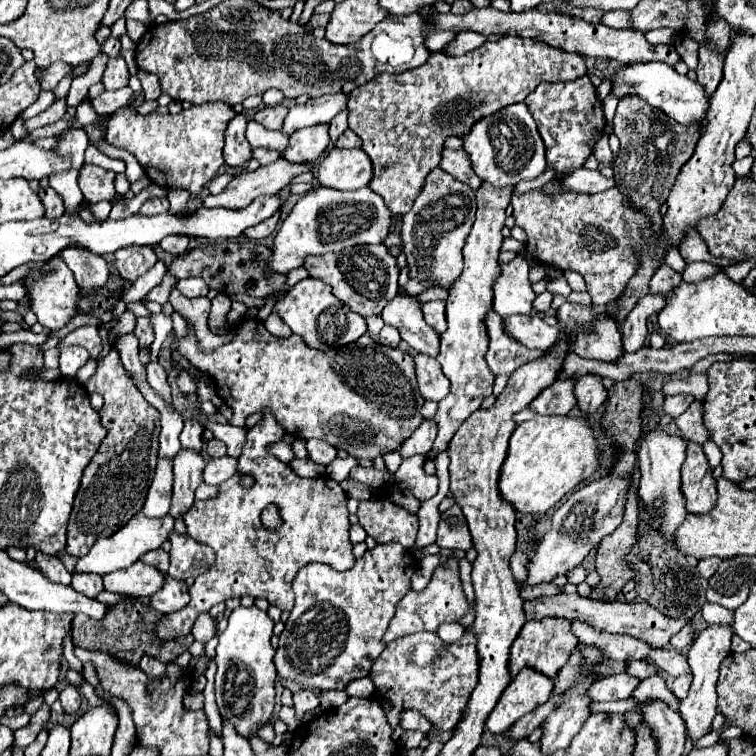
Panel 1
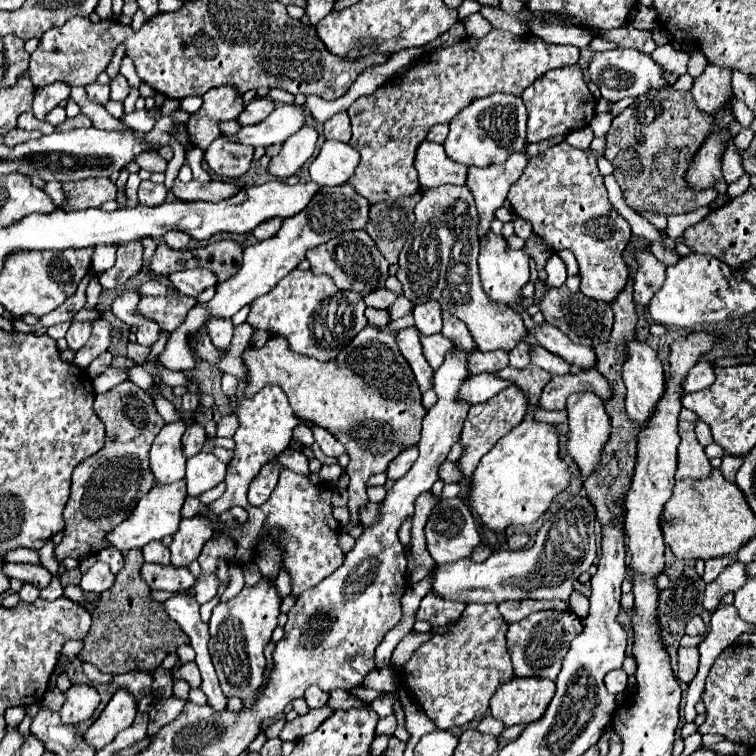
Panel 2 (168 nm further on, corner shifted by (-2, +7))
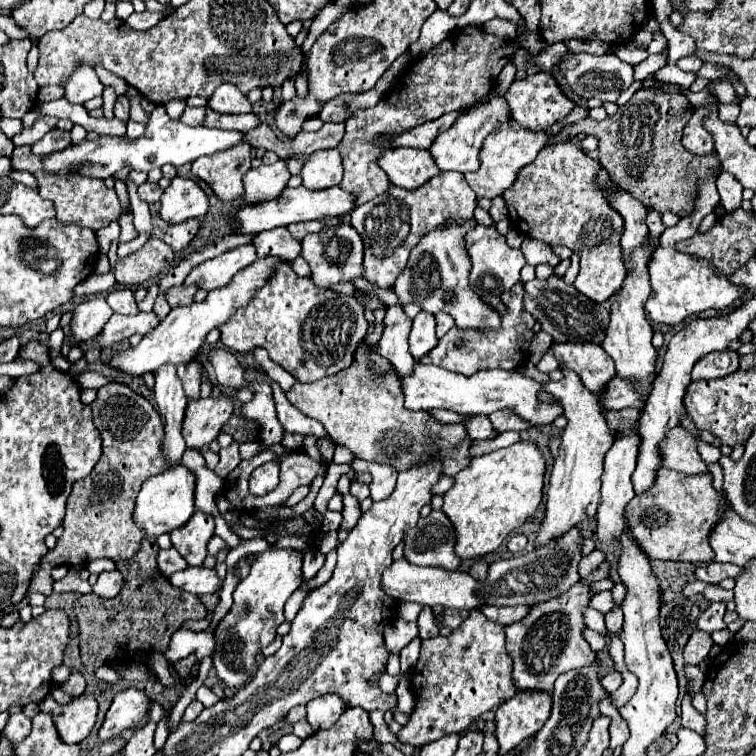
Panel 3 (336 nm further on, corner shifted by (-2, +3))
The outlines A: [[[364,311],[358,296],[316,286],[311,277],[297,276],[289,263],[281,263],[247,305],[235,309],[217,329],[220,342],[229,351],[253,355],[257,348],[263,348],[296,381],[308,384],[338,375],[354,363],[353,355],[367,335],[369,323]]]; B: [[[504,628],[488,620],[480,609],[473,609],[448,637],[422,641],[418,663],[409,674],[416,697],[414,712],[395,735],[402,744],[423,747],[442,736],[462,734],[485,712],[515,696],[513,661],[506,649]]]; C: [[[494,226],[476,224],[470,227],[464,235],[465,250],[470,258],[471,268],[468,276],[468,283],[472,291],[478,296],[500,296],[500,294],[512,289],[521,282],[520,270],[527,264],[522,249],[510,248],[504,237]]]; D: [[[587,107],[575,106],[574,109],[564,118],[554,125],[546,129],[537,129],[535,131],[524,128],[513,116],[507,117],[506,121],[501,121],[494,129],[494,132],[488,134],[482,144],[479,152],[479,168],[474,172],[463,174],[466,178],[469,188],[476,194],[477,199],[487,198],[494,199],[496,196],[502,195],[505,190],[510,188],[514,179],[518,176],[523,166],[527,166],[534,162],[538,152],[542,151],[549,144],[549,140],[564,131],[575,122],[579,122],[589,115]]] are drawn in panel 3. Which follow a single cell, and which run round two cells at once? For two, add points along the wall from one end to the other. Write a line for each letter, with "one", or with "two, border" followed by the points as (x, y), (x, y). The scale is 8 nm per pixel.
A: one
B: one
C: one
D: one

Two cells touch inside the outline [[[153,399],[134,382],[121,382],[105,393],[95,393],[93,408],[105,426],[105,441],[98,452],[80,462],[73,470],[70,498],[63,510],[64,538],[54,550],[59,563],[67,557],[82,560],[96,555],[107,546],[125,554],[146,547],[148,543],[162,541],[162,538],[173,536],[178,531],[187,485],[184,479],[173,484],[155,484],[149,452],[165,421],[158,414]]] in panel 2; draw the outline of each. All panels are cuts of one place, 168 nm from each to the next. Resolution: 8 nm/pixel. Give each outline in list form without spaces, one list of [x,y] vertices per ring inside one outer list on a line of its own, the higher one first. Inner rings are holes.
[[[121,382],[105,393],[95,393],[93,408],[105,426],[105,441],[98,452],[80,462],[73,470],[70,498],[66,503],[65,510],[63,510],[64,538],[58,546],[55,546],[54,550],[59,563],[67,557],[82,560],[88,556],[96,555],[100,550],[106,548],[108,546],[106,535],[123,520],[126,520],[126,517],[130,516],[136,508],[138,501],[154,487],[155,478],[150,469],[149,452],[165,421],[158,414],[153,399],[153,396],[149,396],[134,382]]]
[[[184,479],[173,484],[155,484],[152,490],[138,501],[130,516],[106,535],[108,546],[114,548],[114,551],[125,554],[146,547],[148,543],[162,541],[166,536],[173,536],[178,531],[181,509],[186,497],[187,485]]]

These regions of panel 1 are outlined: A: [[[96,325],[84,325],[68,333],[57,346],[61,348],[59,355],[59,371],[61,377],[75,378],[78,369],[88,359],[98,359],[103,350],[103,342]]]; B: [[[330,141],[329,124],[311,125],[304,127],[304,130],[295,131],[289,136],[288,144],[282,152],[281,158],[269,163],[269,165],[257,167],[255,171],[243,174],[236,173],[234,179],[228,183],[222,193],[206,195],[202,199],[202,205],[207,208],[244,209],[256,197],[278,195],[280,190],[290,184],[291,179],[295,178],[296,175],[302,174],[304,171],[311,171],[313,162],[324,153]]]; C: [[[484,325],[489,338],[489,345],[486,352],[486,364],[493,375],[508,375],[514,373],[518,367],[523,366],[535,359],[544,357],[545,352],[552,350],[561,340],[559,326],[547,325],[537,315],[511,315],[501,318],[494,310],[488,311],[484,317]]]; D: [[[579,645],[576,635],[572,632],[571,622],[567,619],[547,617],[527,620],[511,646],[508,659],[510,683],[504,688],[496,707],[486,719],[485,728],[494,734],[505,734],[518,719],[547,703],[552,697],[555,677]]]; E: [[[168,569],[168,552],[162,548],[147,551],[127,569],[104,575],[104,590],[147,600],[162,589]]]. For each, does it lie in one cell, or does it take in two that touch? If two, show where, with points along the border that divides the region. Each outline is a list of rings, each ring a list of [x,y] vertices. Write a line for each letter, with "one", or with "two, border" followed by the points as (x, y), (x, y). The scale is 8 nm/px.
A: two, border (61, 349), (64, 346), (78, 345), (88, 352), (89, 358)
B: two, border (281, 158), (293, 163), (312, 163)
C: two, border (505, 318), (503, 320), (504, 329), (513, 338), (525, 346), (544, 352)
D: two, border (511, 678), (522, 668), (529, 667), (538, 670), (553, 680)
E: two, border (138, 560), (151, 564), (164, 574)

